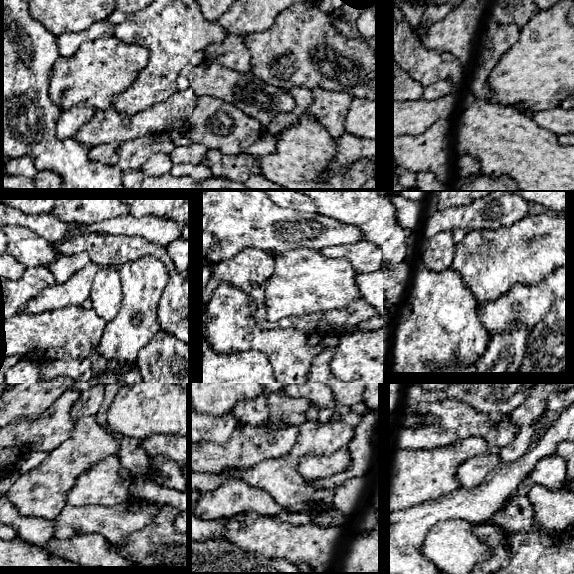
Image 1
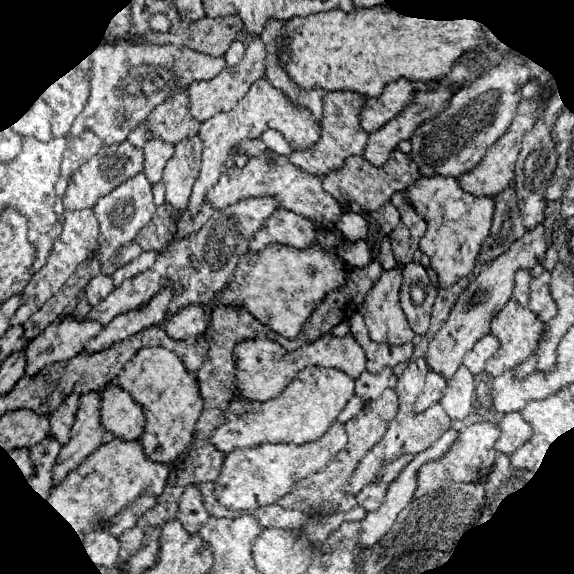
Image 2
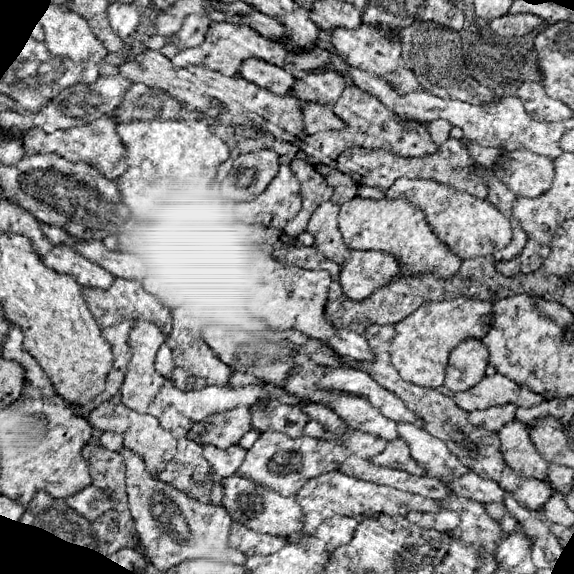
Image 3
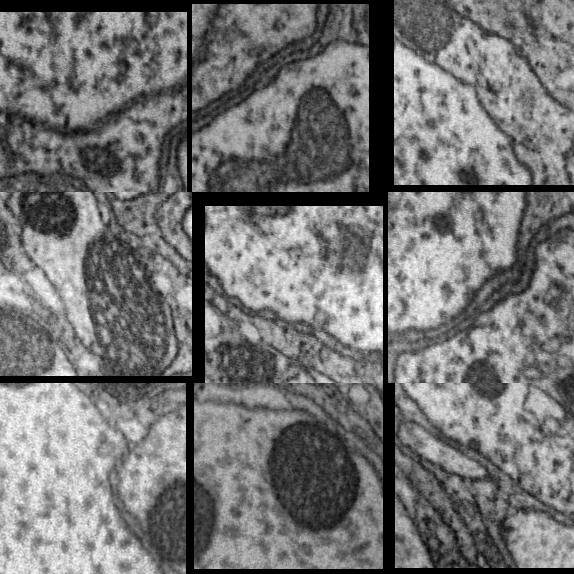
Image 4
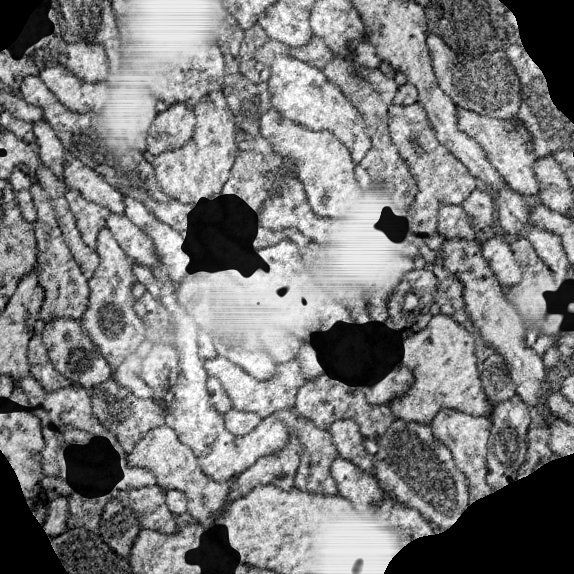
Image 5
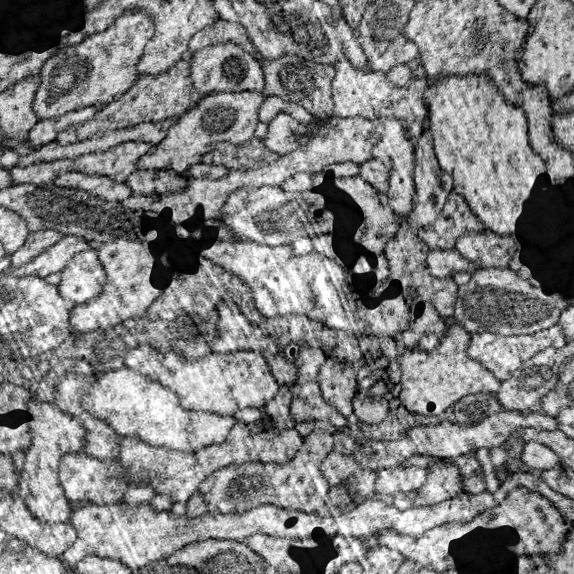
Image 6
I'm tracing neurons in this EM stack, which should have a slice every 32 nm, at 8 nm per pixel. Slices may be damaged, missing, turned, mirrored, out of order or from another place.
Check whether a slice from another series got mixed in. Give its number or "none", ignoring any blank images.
4

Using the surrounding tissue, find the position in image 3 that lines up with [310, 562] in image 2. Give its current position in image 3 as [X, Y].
[516, 147]

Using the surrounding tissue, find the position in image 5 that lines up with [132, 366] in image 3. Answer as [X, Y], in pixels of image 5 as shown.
[248, 464]

